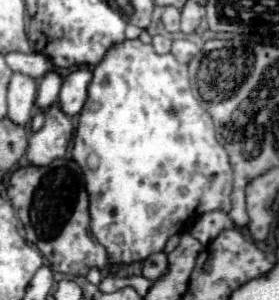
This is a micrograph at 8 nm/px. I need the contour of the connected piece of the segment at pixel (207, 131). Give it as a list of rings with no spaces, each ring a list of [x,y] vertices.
[[[124,40],[120,46],[116,46],[116,50],[108,50],[108,54],[104,56],[104,62],[100,62],[94,68],[94,84],[92,84],[88,100],[80,112],[72,156],[84,172],[86,192],[90,196],[90,232],[106,248],[108,260],[112,266],[142,262],[150,254],[160,252],[164,248],[164,242],[170,236],[184,232],[188,222],[192,222],[200,214],[206,214],[212,210],[222,210],[228,214],[232,210],[232,198],[230,198],[230,194],[232,194],[232,164],[230,164],[228,152],[216,140],[216,128],[214,128],[210,114],[200,106],[200,102],[190,92],[188,68],[184,64],[180,64],[172,54],[160,56],[154,52],[154,48],[150,44],[142,44],[140,40]]]

